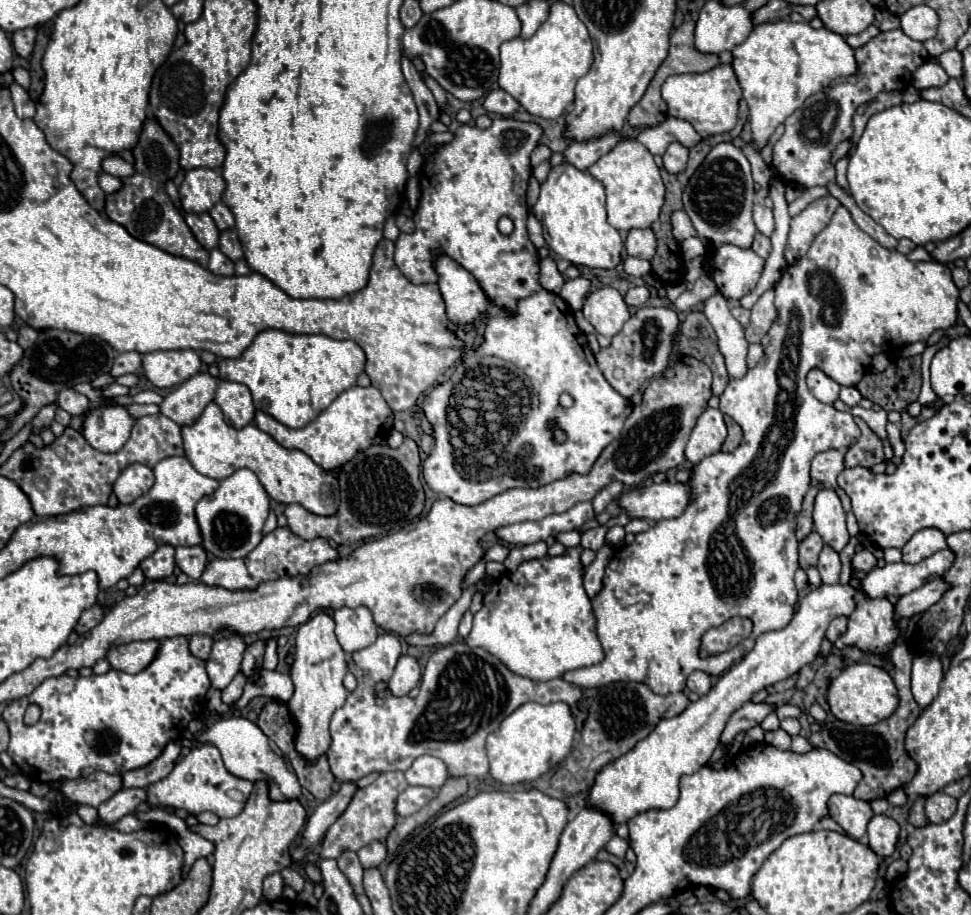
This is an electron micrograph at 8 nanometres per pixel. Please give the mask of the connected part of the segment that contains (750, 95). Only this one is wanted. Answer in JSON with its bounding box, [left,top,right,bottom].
[732,20,856,152]

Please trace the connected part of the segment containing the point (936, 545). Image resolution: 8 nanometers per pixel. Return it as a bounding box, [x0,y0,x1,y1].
[901,528,946,562]

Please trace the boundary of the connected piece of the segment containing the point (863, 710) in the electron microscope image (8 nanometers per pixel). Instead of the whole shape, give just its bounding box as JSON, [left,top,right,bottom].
[828,664,898,726]

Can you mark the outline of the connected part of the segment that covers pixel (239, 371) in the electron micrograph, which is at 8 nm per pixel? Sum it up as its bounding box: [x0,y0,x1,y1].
[220,330,366,426]

